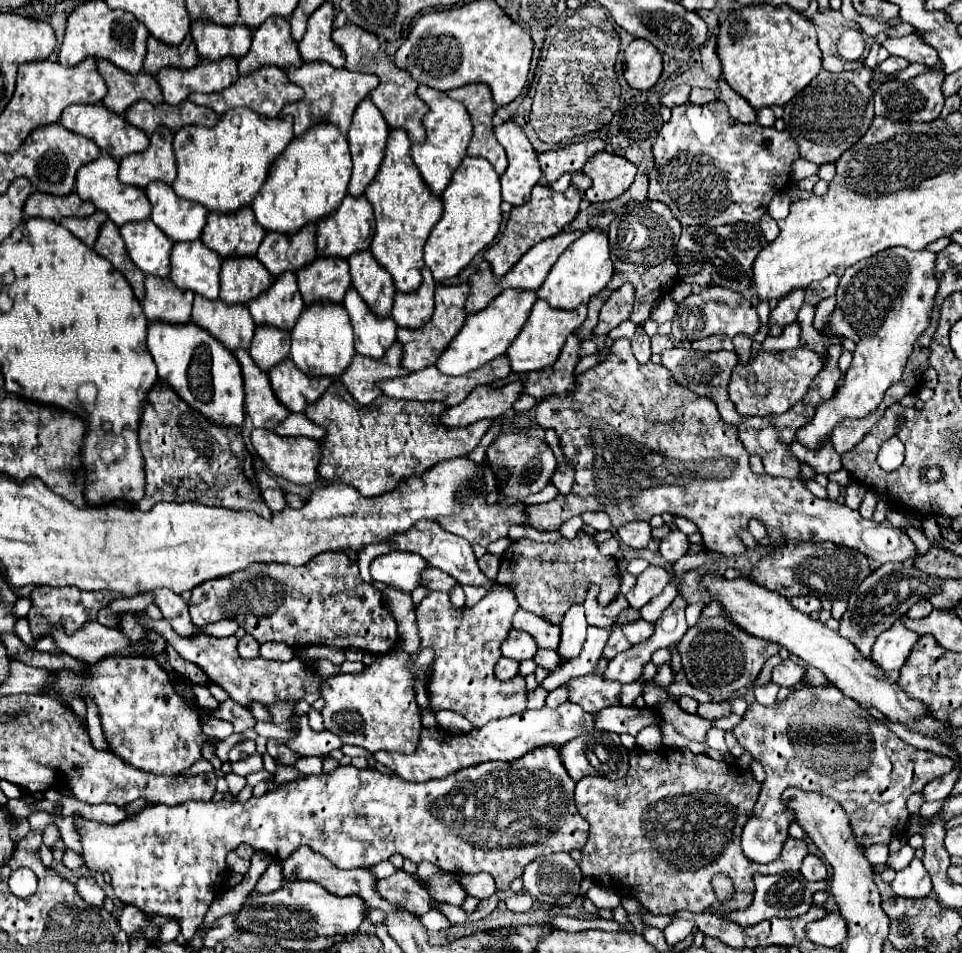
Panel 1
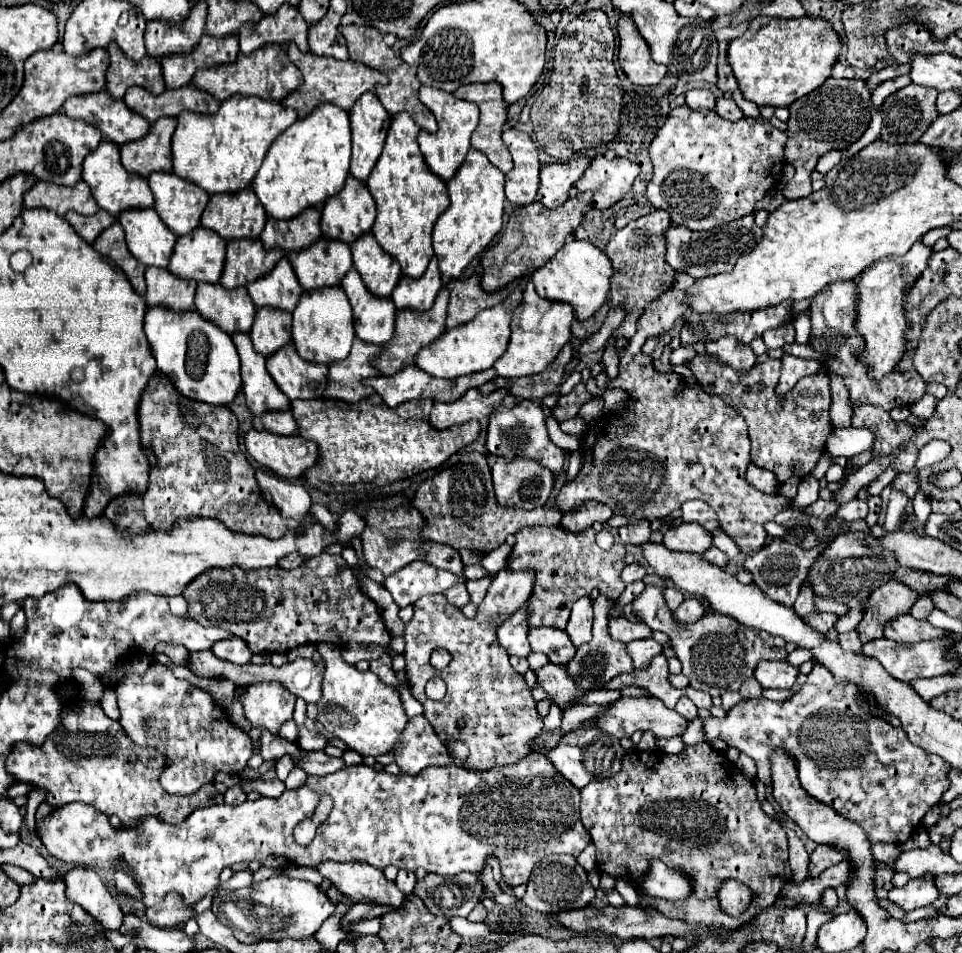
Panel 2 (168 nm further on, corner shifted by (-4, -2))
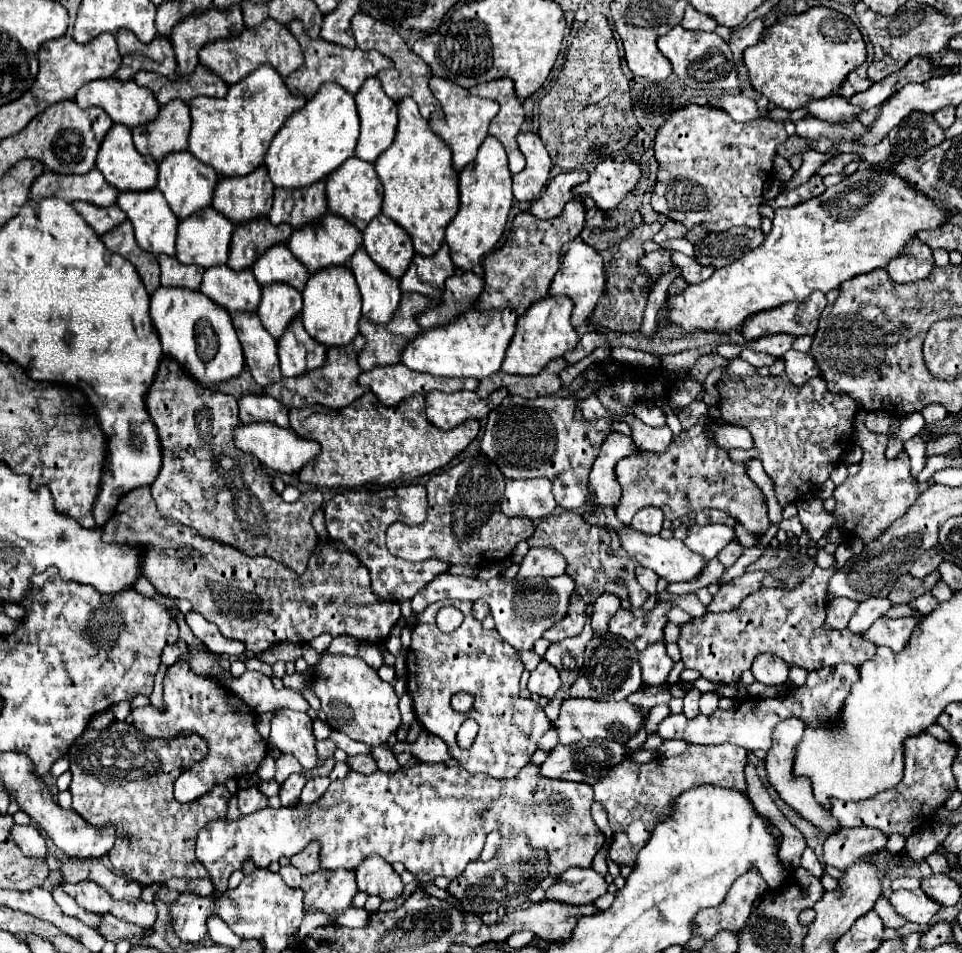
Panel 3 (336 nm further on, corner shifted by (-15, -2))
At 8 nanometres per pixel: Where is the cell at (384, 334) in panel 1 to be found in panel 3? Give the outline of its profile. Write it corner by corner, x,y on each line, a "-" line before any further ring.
363,249
355,253
349,267
363,297
363,317
367,317
371,323
387,325
401,301
399,283
391,281
383,269
377,269
377,265
367,257
367,253
363,253

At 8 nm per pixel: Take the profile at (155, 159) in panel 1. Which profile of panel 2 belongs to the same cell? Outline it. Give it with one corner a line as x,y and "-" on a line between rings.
160,117
156,125
150,125
150,131
140,141
130,141
120,147
122,165
130,173
148,177
154,171
172,171
172,153
170,141
176,129
174,117

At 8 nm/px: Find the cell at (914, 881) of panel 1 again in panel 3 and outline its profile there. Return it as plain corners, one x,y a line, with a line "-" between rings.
923,889
893,891
889,895
889,901
899,915
903,915
911,923
919,923
919,925
927,925
931,921
931,917
939,911
939,901
927,897
927,893
923,893

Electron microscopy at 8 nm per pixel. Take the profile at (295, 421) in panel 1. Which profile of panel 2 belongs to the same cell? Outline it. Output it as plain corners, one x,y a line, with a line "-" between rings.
282,409
280,413
264,413
260,417
252,417
254,429
266,429
276,435
296,435
296,421
290,411

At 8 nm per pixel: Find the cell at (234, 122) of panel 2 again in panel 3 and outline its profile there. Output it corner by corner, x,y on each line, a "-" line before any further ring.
261,65
257,73
231,85
223,101
215,101
213,97
195,97
195,101
191,101
193,123
187,151
205,165
211,165
221,177
249,175
263,165
275,133
305,103
303,97
293,97
289,93
285,81
271,65

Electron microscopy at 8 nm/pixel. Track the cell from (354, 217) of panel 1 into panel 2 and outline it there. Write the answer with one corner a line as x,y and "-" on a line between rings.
348,177
344,189
324,201
322,207
322,233
328,239
340,239
354,243
362,233
372,229
376,217
376,203
366,185
360,185
356,177

